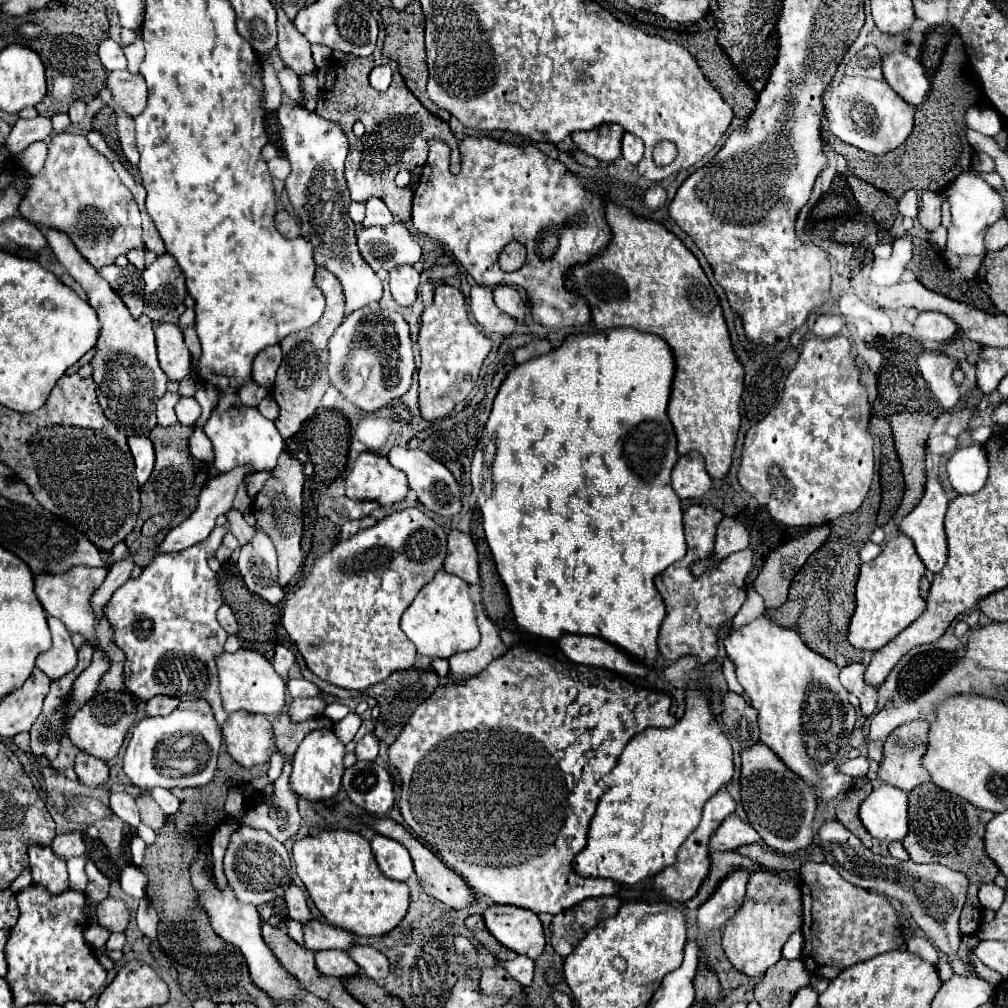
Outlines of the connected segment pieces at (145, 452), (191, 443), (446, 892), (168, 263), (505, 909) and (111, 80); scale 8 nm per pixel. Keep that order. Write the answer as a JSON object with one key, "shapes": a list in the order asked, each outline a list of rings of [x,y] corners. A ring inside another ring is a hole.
{"shapes":[[[[130,436],[128,446],[134,456],[134,464],[136,464],[136,480],[138,484],[144,484],[150,478],[152,468],[154,468],[152,442],[148,436]]],[[[198,418],[198,422],[194,424],[194,432],[192,432],[192,436],[188,438],[188,448],[190,448],[190,452],[192,452],[192,456],[194,458],[198,458],[198,460],[202,460],[202,462],[206,462],[206,464],[210,464],[212,460],[214,460],[214,454],[212,454],[212,446],[206,442],[206,444],[202,444],[200,440],[208,440],[208,436],[202,432],[202,428],[204,428],[204,418]]],[[[364,818],[364,822],[370,826],[370,828],[374,828],[374,832],[378,832],[378,834],[384,834],[384,836],[388,836],[388,838],[392,838],[392,840],[398,840],[400,844],[404,844],[406,848],[408,848],[408,852],[410,852],[410,856],[412,856],[412,860],[414,860],[414,870],[416,870],[416,876],[418,876],[418,880],[420,880],[420,886],[430,894],[430,896],[434,896],[436,900],[440,900],[440,902],[444,902],[444,904],[448,904],[450,908],[456,908],[456,910],[464,910],[464,908],[468,908],[468,906],[472,906],[472,904],[476,904],[476,896],[474,896],[474,892],[472,892],[472,888],[466,884],[466,880],[462,880],[462,876],[458,876],[454,870],[450,870],[444,862],[440,862],[424,844],[420,844],[406,828],[402,828],[398,822],[394,822],[394,820],[390,820],[390,818],[382,818],[382,820],[370,820],[370,818]]],[[[170,254],[158,256],[144,272],[144,314],[158,322],[186,298],[184,274]]],[[[492,904],[484,912],[484,922],[494,938],[516,954],[536,960],[546,946],[542,922],[530,910]]],[[[128,70],[110,72],[106,78],[106,88],[112,92],[114,102],[130,116],[138,116],[146,106],[146,82],[140,74],[130,74]]]]}

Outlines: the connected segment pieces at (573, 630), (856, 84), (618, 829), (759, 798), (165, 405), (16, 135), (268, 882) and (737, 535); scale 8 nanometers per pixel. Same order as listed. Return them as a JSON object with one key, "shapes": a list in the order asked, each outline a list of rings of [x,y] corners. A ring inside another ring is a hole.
{"shapes":[[[[614,328],[592,334],[568,336],[560,348],[552,348],[548,354],[530,358],[514,366],[502,380],[498,394],[492,404],[490,418],[484,426],[480,444],[474,450],[472,458],[472,490],[478,498],[478,506],[484,516],[484,532],[490,544],[498,574],[506,584],[514,618],[520,628],[530,634],[556,640],[564,634],[584,634],[598,636],[620,646],[636,660],[652,666],[658,654],[656,636],[660,624],[666,616],[664,600],[654,586],[654,578],[664,572],[670,564],[678,562],[686,554],[684,524],[680,498],[670,486],[670,472],[678,460],[676,452],[676,434],[668,418],[668,400],[672,390],[676,364],[670,346],[656,334],[646,334],[634,328]]],[[[850,78],[824,92],[824,110],[836,138],[870,154],[884,154],[898,148],[912,132],[914,106],[904,102],[884,80]]],[[[688,692],[686,714],[674,728],[646,728],[636,734],[620,754],[614,770],[608,774],[606,790],[598,800],[588,830],[586,848],[574,858],[574,872],[588,878],[610,878],[618,884],[636,884],[676,862],[676,852],[688,834],[698,826],[702,806],[724,786],[734,772],[732,746],[714,720],[708,698]]],[[[754,744],[742,750],[740,786],[748,820],[770,848],[792,854],[812,844],[812,820],[816,812],[814,792],[810,792],[810,788],[790,772],[768,746]]],[[[166,392],[160,400],[158,400],[158,406],[156,406],[156,416],[158,416],[158,424],[160,426],[172,426],[176,424],[176,412],[174,412],[174,406],[176,402],[180,400],[178,394],[172,394],[172,392]]],[[[36,116],[30,120],[18,118],[18,122],[12,126],[4,142],[4,148],[8,150],[8,154],[18,154],[36,140],[48,140],[50,134],[52,134],[52,124],[48,118],[42,118],[42,116]]],[[[238,828],[230,834],[230,844],[224,856],[224,874],[238,900],[250,902],[254,906],[272,902],[282,896],[290,884],[290,854],[282,842],[274,840],[264,830]]],[[[730,516],[722,518],[722,522],[718,524],[716,556],[714,558],[722,560],[728,554],[744,550],[744,548],[748,548],[748,532],[746,532],[746,528],[738,520],[734,520]]]]}

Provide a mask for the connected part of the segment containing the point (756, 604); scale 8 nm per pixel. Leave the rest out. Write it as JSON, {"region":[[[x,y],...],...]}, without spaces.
{"region":[[[748,590],[748,598],[746,598],[744,606],[740,608],[740,612],[734,616],[730,630],[732,630],[732,628],[742,628],[742,626],[748,624],[750,620],[762,616],[762,612],[764,612],[764,600],[762,600],[754,590]]]}

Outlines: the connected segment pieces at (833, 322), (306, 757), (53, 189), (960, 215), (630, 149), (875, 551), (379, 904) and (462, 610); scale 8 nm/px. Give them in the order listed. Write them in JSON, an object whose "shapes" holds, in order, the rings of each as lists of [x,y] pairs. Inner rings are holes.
{"shapes":[[[[822,314],[816,318],[814,322],[814,334],[818,338],[832,338],[840,332],[840,328],[844,326],[844,316],[836,316],[836,314]]],[[[314,730],[302,740],[294,754],[292,762],[292,774],[290,774],[290,788],[298,798],[310,800],[310,802],[320,802],[320,800],[330,800],[336,796],[340,790],[340,780],[344,774],[344,744],[336,738],[332,730]]],[[[60,132],[54,134],[50,144],[48,144],[48,158],[44,168],[30,178],[30,188],[26,196],[20,202],[18,208],[20,216],[34,222],[34,224],[44,224],[48,228],[60,230],[70,236],[78,252],[96,268],[100,270],[106,264],[114,264],[116,256],[128,254],[132,248],[144,248],[142,240],[142,218],[138,204],[132,196],[132,192],[120,182],[118,174],[110,166],[110,162],[88,144],[86,136],[80,134],[68,134]]],[[[964,172],[960,174],[948,188],[948,202],[950,202],[950,214],[952,214],[952,224],[948,228],[948,242],[946,250],[956,252],[958,256],[964,254],[982,254],[984,252],[984,234],[994,224],[1002,214],[1004,214],[1004,202],[1000,194],[990,188],[978,174],[974,172]]],[[[624,134],[622,136],[622,156],[630,162],[630,164],[638,164],[640,158],[644,154],[644,144],[640,138],[636,138],[634,134]]],[[[868,540],[868,542],[860,548],[860,558],[862,558],[862,562],[870,562],[870,560],[874,560],[880,552],[882,552],[882,546],[878,546],[878,544],[874,544],[874,542]]],[[[323,830],[316,836],[306,836],[294,844],[294,862],[296,862],[296,872],[304,882],[310,898],[332,926],[338,926],[358,936],[382,936],[388,934],[392,928],[396,928],[408,912],[408,904],[410,904],[408,886],[404,882],[394,882],[386,878],[378,870],[370,850],[370,842],[358,832]]],[[[438,570],[436,576],[418,592],[414,602],[402,614],[400,622],[404,634],[416,644],[418,654],[426,654],[430,658],[450,658],[452,654],[478,646],[480,632],[468,588],[470,586],[462,578]]]]}

